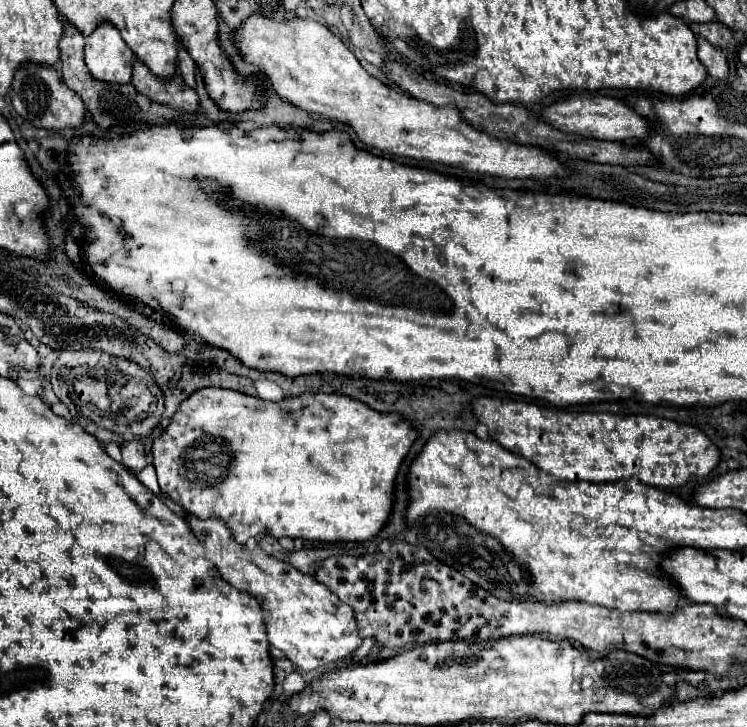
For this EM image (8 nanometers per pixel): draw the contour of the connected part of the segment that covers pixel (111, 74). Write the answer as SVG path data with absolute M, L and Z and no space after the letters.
M100 24L86 38L86 66L96 80L128 84L134 60L134 52L112 24Z

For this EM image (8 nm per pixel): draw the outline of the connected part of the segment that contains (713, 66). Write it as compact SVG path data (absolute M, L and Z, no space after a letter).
M698 38L698 58L706 66L710 76L714 76L718 80L728 78L730 68L728 68L728 60L726 60L724 52L720 48L712 46L710 42L706 42L704 38Z

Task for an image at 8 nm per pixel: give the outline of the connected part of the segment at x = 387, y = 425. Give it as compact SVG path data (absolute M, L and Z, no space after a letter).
M206 388L196 390L182 406L178 406L170 426L154 440L154 468L158 474L158 484L164 494L168 494L176 504L180 504L188 514L196 518L220 518L228 526L232 538L238 544L246 544L248 538L256 536L264 528L270 530L274 538L302 538L302 540L324 540L324 542L364 542L376 538L390 522L394 508L396 476L402 460L406 458L410 446L416 442L418 430L398 412L378 412L370 406L344 396L344 394L302 394L294 398L284 398L282 402L266 402L256 396L248 396L236 390Z

